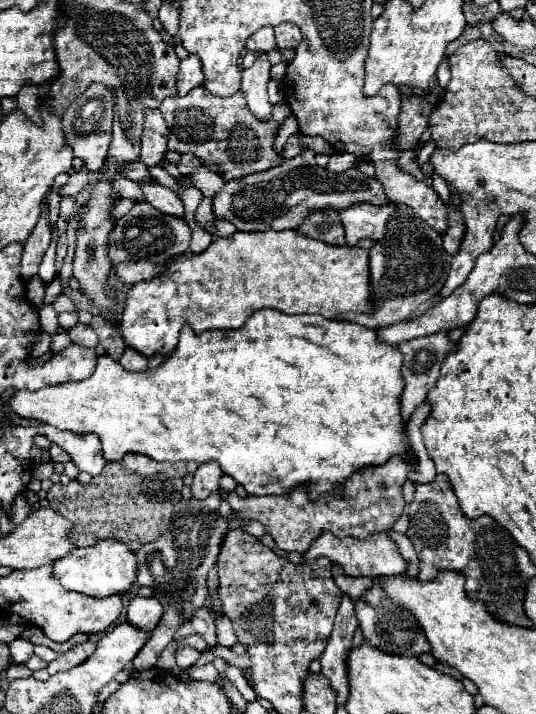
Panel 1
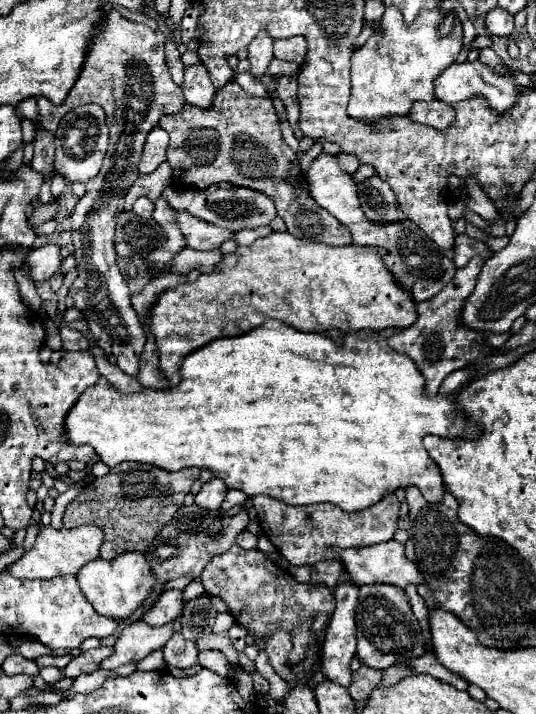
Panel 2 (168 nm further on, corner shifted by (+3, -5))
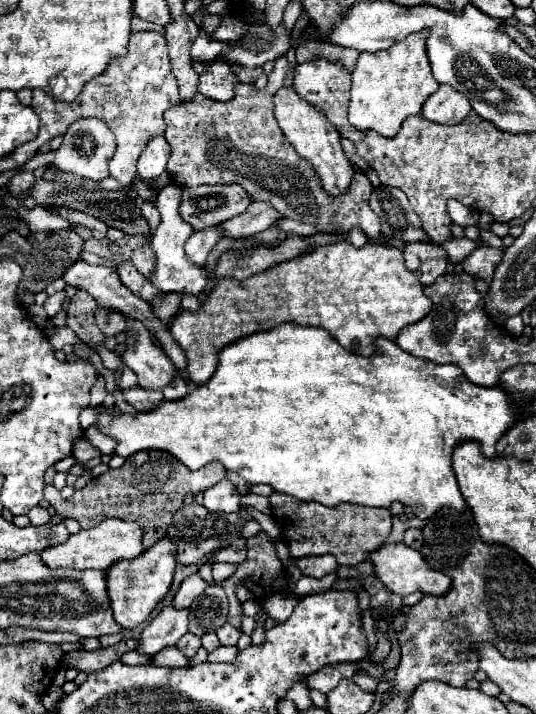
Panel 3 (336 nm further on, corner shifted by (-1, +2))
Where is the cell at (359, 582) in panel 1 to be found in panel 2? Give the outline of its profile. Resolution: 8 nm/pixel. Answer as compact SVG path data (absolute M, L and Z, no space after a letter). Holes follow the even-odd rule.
M320 561L316 565L312 565L312 577L310 583L324 583L326 587L334 589L340 575L344 573L344 567L340 561Z

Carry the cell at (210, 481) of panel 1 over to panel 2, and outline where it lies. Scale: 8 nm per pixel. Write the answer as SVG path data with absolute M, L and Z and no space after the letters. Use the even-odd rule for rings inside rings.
M212 479L208 481L202 491L196 495L196 505L198 507L204 507L204 509L220 509L224 497L228 493L228 487L224 485L222 479Z

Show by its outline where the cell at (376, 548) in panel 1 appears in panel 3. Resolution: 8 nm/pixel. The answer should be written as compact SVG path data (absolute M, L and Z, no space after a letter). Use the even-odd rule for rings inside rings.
M390 542L380 546L378 550L368 554L370 562L374 564L374 574L376 578L380 578L388 588L392 588L392 592L398 592L400 596L408 596L416 590L426 592L426 594L434 594L440 596L450 588L448 576L444 576L442 572L436 572L432 568L428 568L428 564L424 562L424 558L420 556L418 550L406 546L404 542Z

